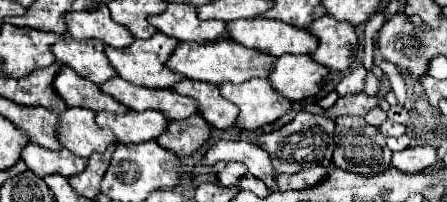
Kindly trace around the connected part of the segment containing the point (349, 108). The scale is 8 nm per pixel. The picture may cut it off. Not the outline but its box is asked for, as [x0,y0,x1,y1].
[326,93,378,119]

